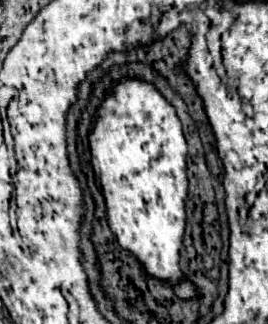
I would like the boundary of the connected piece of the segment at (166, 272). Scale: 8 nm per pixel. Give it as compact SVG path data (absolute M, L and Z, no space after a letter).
M122 81L106 95L106 101L98 109L96 127L88 139L92 151L90 163L102 185L108 207L108 223L118 243L134 257L138 257L150 275L158 279L168 279L176 289L178 297L194 299L198 291L190 281L182 277L182 271L178 267L178 251L186 227L184 203L188 193L188 179L186 179L186 139L182 135L182 125L176 117L174 107L168 105L166 99L150 83Z

